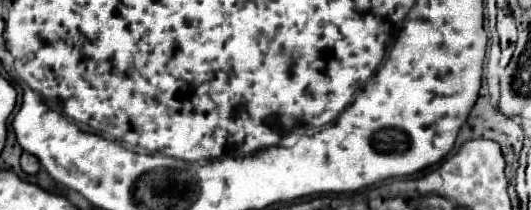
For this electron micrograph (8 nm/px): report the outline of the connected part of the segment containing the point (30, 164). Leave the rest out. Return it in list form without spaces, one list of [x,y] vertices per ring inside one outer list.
[[[28,152],[22,154],[20,164],[22,164],[22,170],[28,172],[28,174],[36,174],[36,172],[40,170],[40,162],[38,162],[38,158],[32,156],[32,154],[28,154]]]

